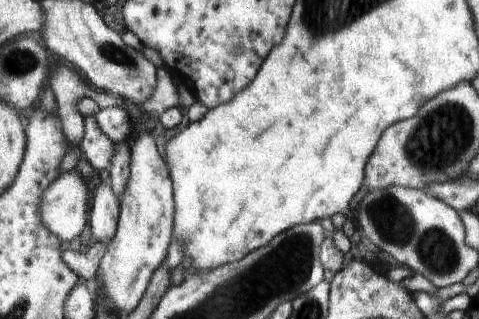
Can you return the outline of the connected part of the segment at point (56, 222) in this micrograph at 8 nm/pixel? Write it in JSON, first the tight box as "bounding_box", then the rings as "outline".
{"bounding_box":[43,170,90,242],"outline":[[[78,170],[59,176],[44,192],[43,222],[60,240],[70,242],[80,236],[88,220],[90,191]]]}

